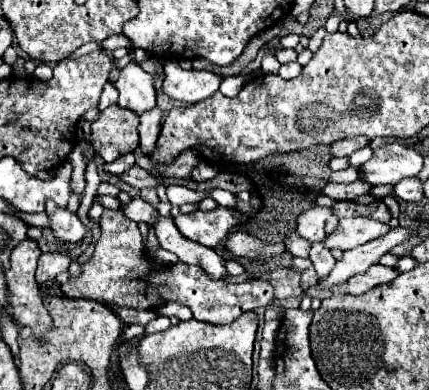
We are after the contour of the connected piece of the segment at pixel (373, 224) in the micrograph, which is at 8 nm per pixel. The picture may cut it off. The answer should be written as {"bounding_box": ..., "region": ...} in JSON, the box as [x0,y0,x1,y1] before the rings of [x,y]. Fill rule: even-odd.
{"bounding_box":[324,216,390,250],"region":[[[356,216],[356,218],[342,218],[340,224],[332,234],[326,236],[324,246],[328,250],[352,250],[364,242],[370,242],[374,238],[384,236],[390,230],[388,224],[380,220],[372,220],[370,216]]]}

